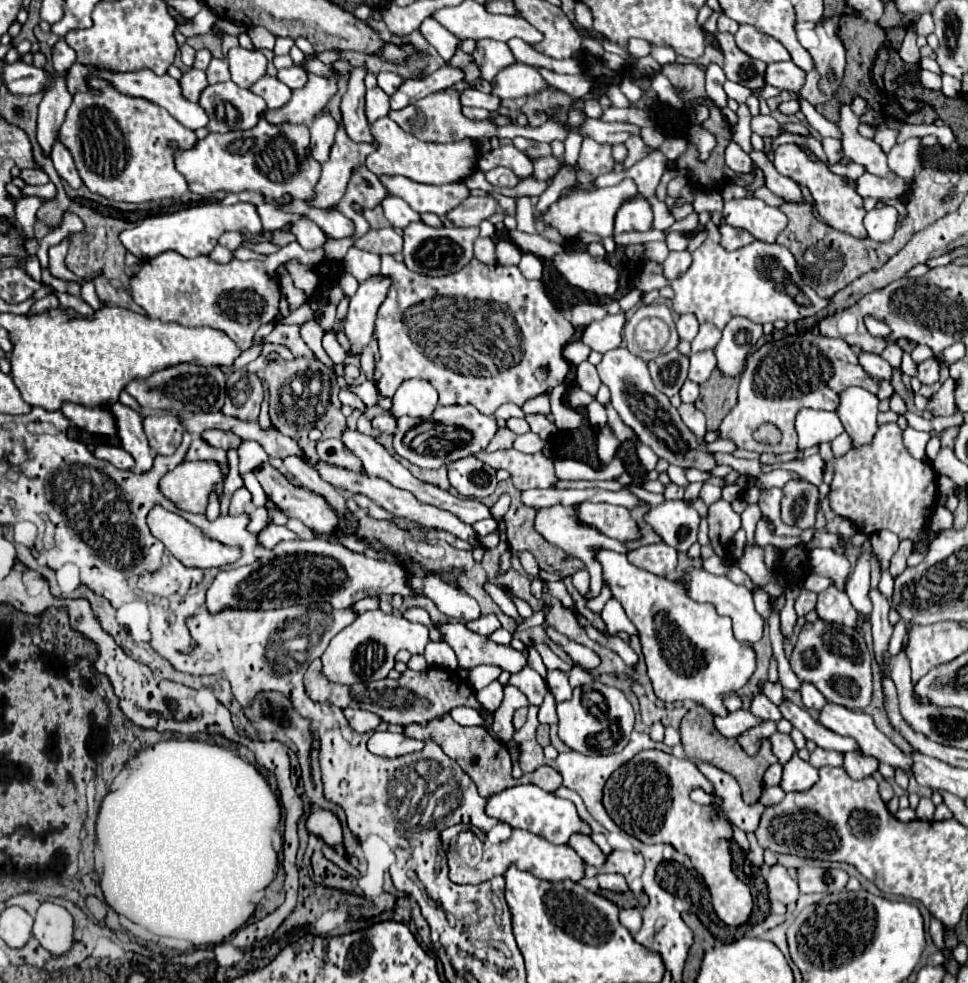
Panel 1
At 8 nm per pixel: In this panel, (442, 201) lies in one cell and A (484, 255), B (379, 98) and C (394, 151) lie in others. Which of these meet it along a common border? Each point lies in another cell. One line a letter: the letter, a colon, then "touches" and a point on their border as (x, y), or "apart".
A: apart
B: apart
C: touches (420, 182)

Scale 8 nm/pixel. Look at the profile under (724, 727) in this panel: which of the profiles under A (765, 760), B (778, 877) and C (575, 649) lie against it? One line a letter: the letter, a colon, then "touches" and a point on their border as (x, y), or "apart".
A: touches (717, 730)
B: apart
C: apart

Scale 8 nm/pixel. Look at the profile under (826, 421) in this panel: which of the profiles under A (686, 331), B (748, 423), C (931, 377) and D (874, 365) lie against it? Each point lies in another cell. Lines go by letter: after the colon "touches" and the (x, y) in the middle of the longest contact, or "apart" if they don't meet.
A: apart
B: touches (797, 415)
C: apart
D: apart

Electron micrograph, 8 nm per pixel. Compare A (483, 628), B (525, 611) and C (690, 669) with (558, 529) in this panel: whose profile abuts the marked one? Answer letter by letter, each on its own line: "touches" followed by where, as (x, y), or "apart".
A: apart
B: apart
C: touches (598, 562)

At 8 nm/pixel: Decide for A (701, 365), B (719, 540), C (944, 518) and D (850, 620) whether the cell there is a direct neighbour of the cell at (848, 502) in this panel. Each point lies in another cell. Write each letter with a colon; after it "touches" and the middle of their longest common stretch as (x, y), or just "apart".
A: apart
B: apart
C: touches (930, 516)
D: apart

